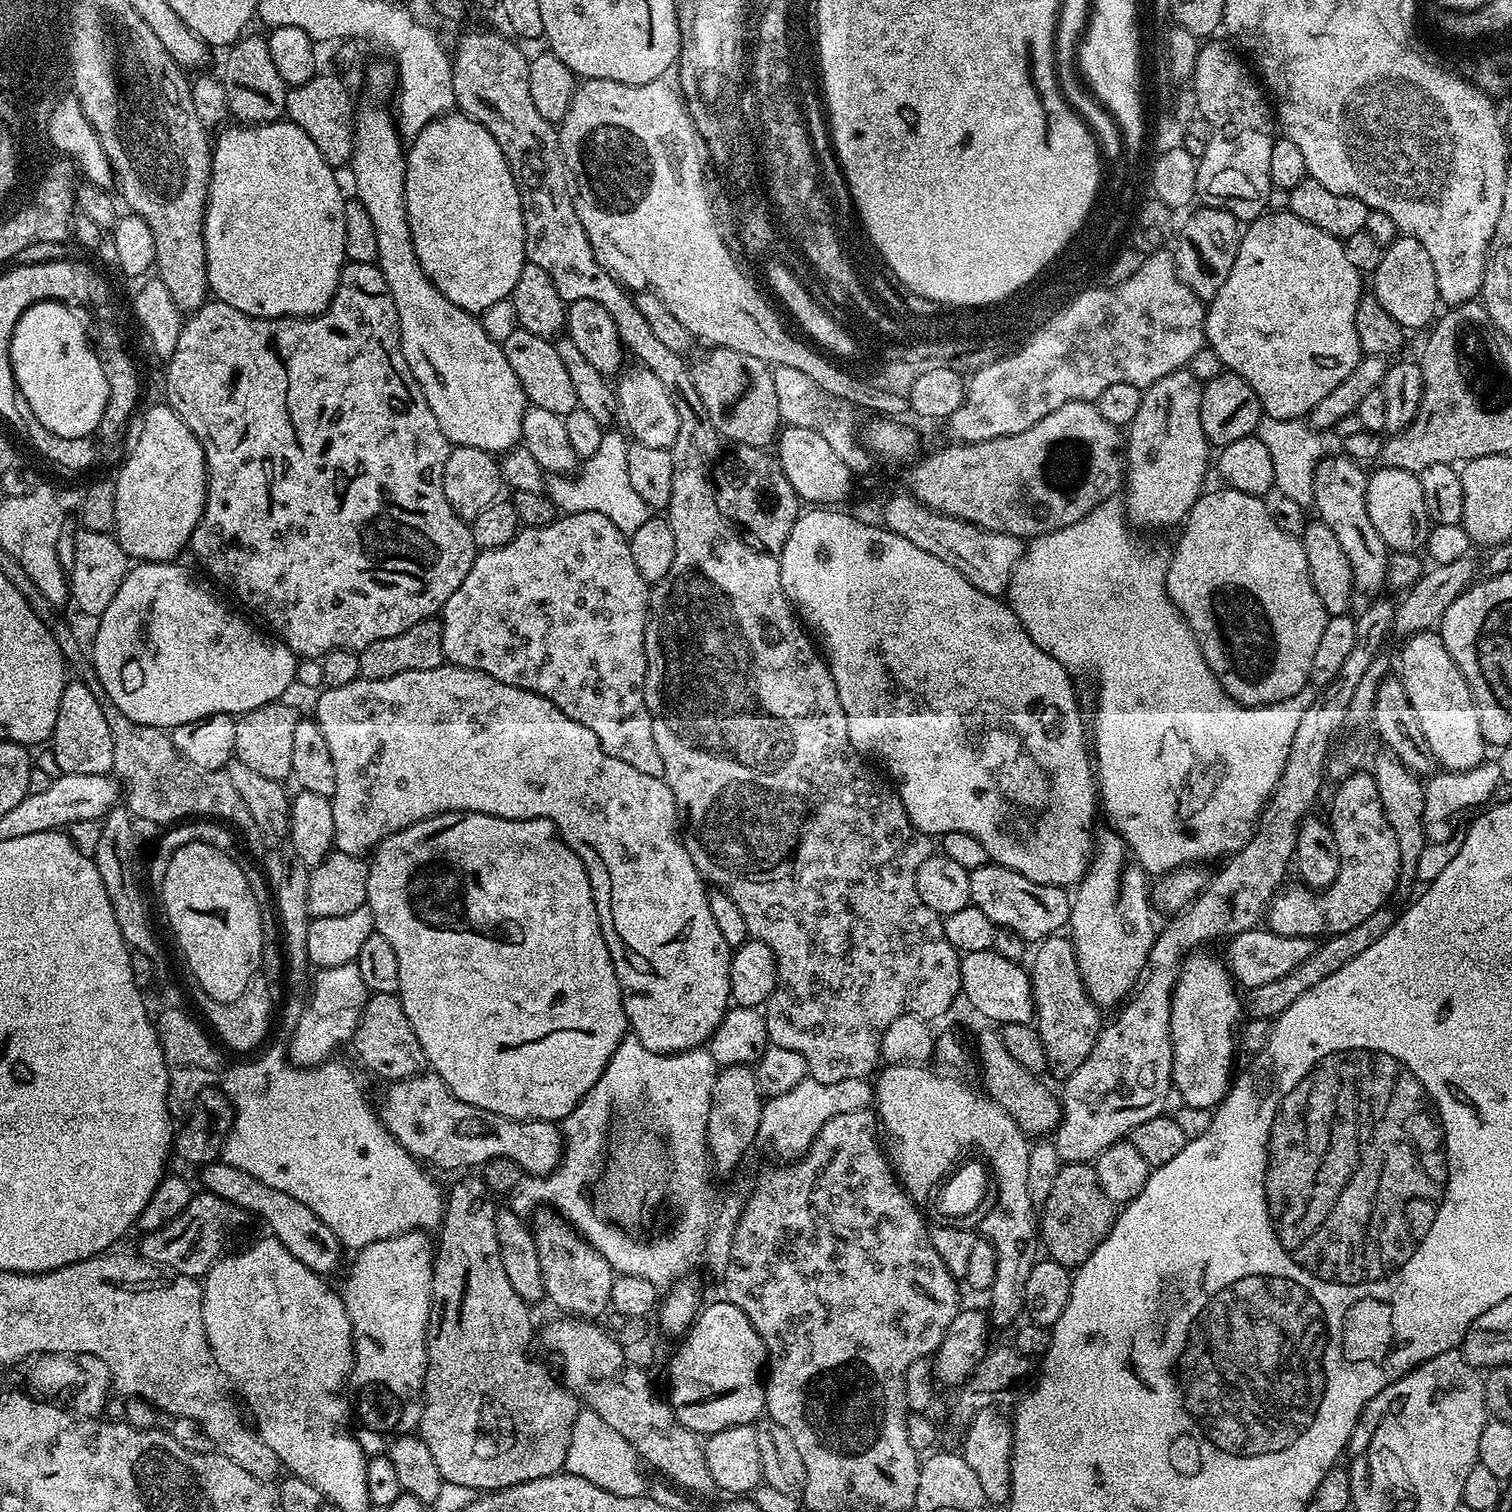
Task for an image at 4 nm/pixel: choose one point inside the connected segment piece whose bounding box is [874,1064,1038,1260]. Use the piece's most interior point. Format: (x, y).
(932, 1119)

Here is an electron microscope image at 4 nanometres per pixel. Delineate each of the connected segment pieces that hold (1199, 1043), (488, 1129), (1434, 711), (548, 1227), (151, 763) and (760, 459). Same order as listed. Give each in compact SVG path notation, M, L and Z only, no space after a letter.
M1189 955L1180 965L1180 976L1172 991L1172 1086L1187 1107L1215 1109L1228 1095L1234 1079L1232 1063L1236 1048L1238 1052L1242 1000L1236 997L1237 985L1221 957L1195 955Z
M431 1070L414 1078L391 1081L385 1088L388 1089L385 1090L380 1104L378 1103L380 1121L415 1160L433 1169L472 1170L475 1169L472 1168L475 1164L483 1166L492 1159L512 1159L528 1176L548 1176L564 1157L564 1133L559 1123L551 1120L515 1120L509 1116L494 1114L490 1110L482 1110L482 1106L470 1106L470 1102L459 1100L448 1089L446 1082L442 1082L442 1078Z
M1431 630L1414 633L1403 641L1404 653L1400 656L1398 675L1404 682L1406 698L1418 714L1418 723L1437 765L1449 772L1465 772L1474 766L1485 763L1486 741L1478 718L1476 700L1470 686L1458 670L1454 658L1446 650L1439 631Z
M541 1207L531 1217L530 1227L538 1246L538 1262L542 1265L547 1299L552 1299L566 1311L563 1313L572 1318L600 1318L596 1316L602 1315L604 1311L607 1313L614 1275L613 1261L605 1253L593 1248L590 1241L584 1239L555 1207Z
M105 703L104 713L106 726L110 726L114 742L112 772L115 779L122 785L126 800L128 796L126 807L133 817L150 818L150 822L158 822L162 826L172 826L177 822L187 821L189 818L215 818L217 821L227 822L240 836L244 835L250 851L265 851L266 845L262 838L262 830L258 830L258 822L254 822L254 817L250 814L250 809L246 807L246 802L242 802L242 794L234 790L227 771L206 772L202 768L195 768L180 755L177 748L172 747L171 735L165 729L134 722L126 718L126 714L118 710L118 706Z
M743 446L737 447L735 451L718 468L720 481L714 484L718 510L741 533L749 537L752 535L751 539L757 545L768 550L779 550L784 547L786 538L790 538L790 530L800 517L802 501L794 486L790 486L790 478L786 478L779 459L771 451Z

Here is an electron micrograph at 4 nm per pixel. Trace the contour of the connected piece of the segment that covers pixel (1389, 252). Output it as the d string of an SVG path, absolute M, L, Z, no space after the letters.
M1397 235L1391 244L1383 249L1380 261L1376 264L1376 273L1372 276L1371 291L1376 301L1406 330L1412 328L1427 329L1437 319L1436 307L1442 301L1438 294L1438 278L1434 278L1434 262L1430 262L1430 253L1412 236Z

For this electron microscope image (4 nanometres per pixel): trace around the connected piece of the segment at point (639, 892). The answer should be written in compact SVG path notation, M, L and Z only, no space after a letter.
M445 666L434 670L394 674L394 678L385 680L361 678L346 686L325 687L317 696L320 697L316 700L314 719L326 737L326 746L330 746L334 775L338 777L338 786L334 786L334 794L330 797L334 810L335 851L363 857L371 853L387 836L393 836L396 832L414 826L426 818L441 816L443 812L461 814L477 812L507 820L551 820L556 825L560 837L566 842L566 846L570 846L570 850L578 854L590 878L602 934L606 938L606 946L610 950L610 958L614 962L614 970L622 990L624 1013L628 1019L631 1035L636 1036L638 1042L646 1046L646 1050L654 1050L663 1056L670 1056L673 1052L688 1052L692 1048L707 1045L708 1039L716 1032L716 1027L720 1025L730 1007L732 998L730 966L733 949L728 947L726 938L722 938L722 933L714 923L708 901L709 889L684 845L676 799L667 780L659 776L642 774L642 770L634 770L634 766L622 762L622 758L613 758L612 755L606 754L606 750L602 750L602 742L598 742L596 735L588 727L582 726L582 722L566 718L566 714L562 714L562 710L558 710L554 702L530 690L506 686L506 682L498 682L485 672L475 672L469 668Z

